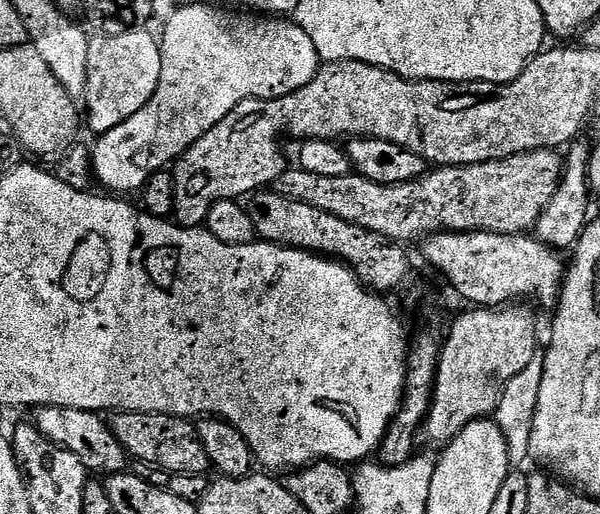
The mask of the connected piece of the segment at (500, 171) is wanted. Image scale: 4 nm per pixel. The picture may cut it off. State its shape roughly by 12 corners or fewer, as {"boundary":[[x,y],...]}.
{"boundary":[[561,156],[385,185],[287,167],[272,186],[395,243],[533,230]]}

